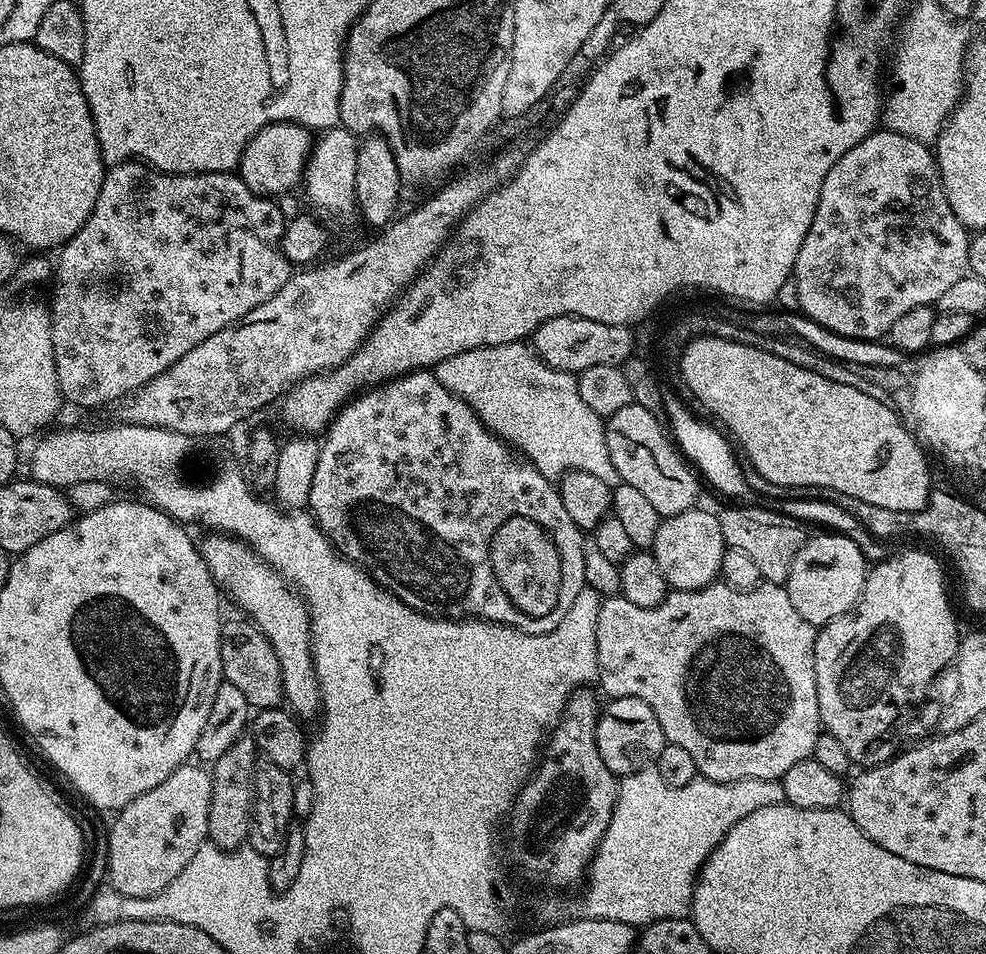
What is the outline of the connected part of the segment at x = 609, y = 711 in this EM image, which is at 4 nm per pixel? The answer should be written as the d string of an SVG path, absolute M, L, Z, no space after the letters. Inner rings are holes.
M612 698L603 705L600 718L596 722L596 745L602 762L617 778L626 778L638 770L655 765L658 754L662 754L664 731L658 714L642 702L642 698Z

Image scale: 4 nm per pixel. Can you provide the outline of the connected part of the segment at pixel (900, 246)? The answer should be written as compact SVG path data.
M877 130L862 138L858 146L846 150L834 166L830 166L830 174L826 174L826 182L822 182L822 194L818 198L818 206L814 210L814 218L810 222L810 230L806 230L806 238L802 238L802 250L798 250L794 277L798 286L799 311L808 319L829 328L850 339L879 341L887 337L890 326L902 318L914 306L935 305L938 298L953 282L958 282L968 272L968 241L969 229L954 214L940 177L940 167L936 164L933 149L914 138L906 138L906 134Z

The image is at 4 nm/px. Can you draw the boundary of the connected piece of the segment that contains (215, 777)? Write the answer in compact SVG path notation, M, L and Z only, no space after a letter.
M245 734L222 754L222 758L211 761L212 798L210 800L210 814L208 815L208 840L217 844L219 848L231 850L245 847L252 831L252 800L256 796L256 769L258 767L258 753L256 743L251 734Z

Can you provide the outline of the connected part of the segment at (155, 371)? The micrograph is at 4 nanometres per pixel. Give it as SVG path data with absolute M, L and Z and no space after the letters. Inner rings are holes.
M135 158L124 160L120 164L111 165L105 171L102 190L98 194L98 202L94 202L94 210L90 218L78 230L76 236L70 237L59 249L54 260L54 281L56 289L52 292L50 315L52 318L52 345L54 346L54 362L60 383L60 395L65 401L77 404L80 408L100 408L103 404L115 405L132 395L136 389L150 382L165 372L182 354L194 350L198 342L206 342L210 334L218 334L231 324L237 324L250 310L262 306L294 274L294 264L284 256L281 248L286 215L279 208L275 199L267 196L256 196L240 180L239 175L232 172L159 172ZM111 280L120 280L120 288L104 288Z

